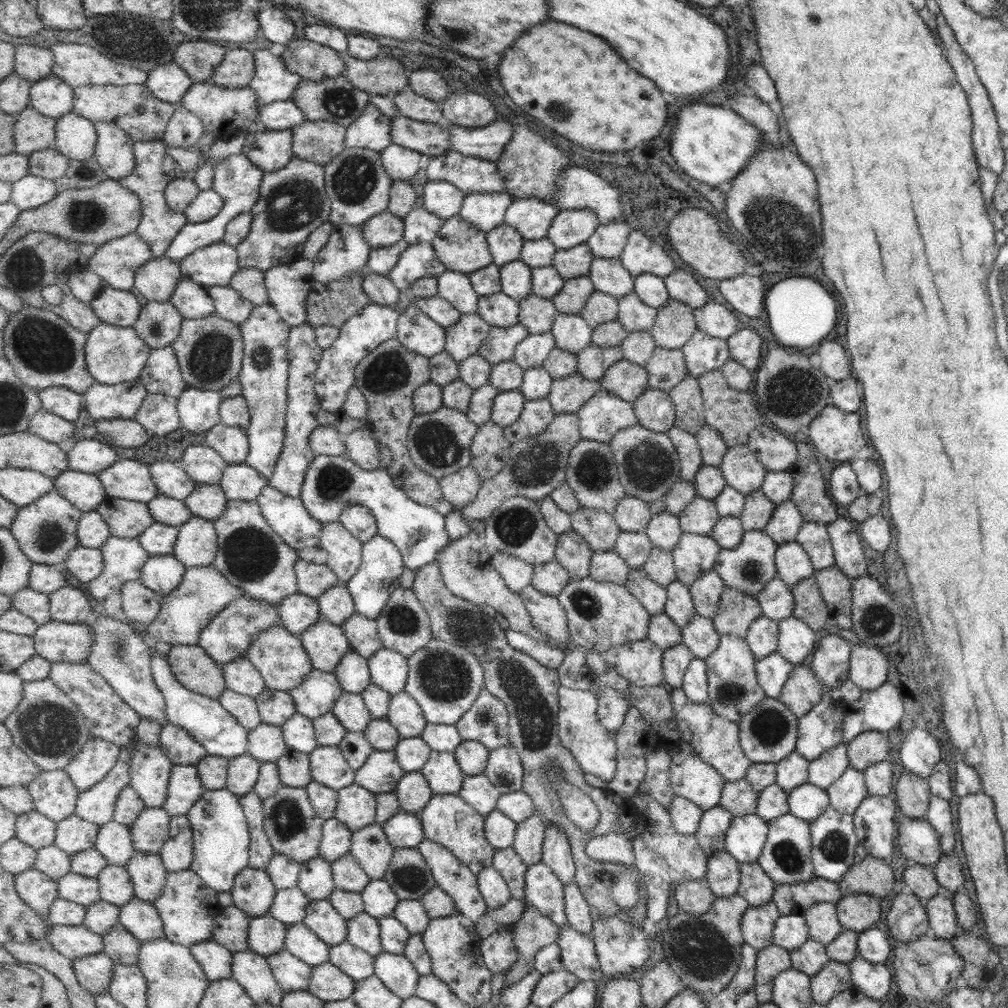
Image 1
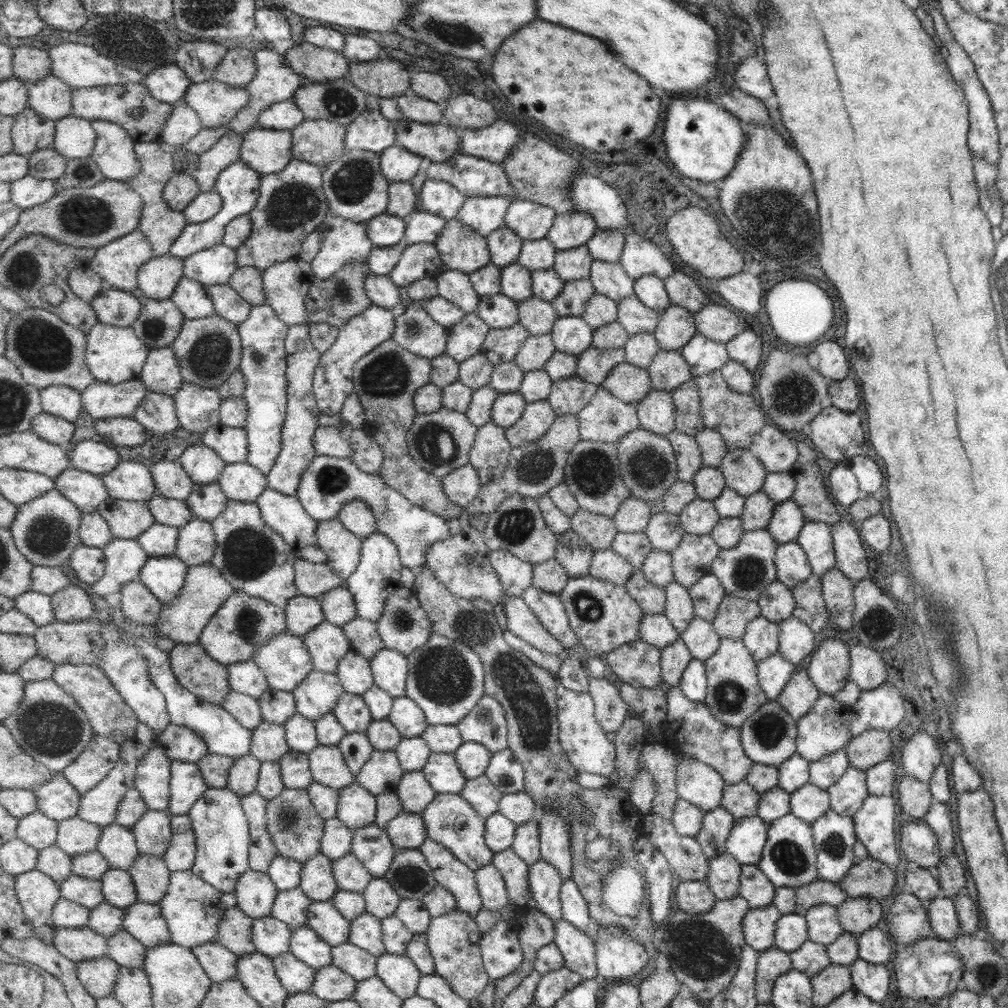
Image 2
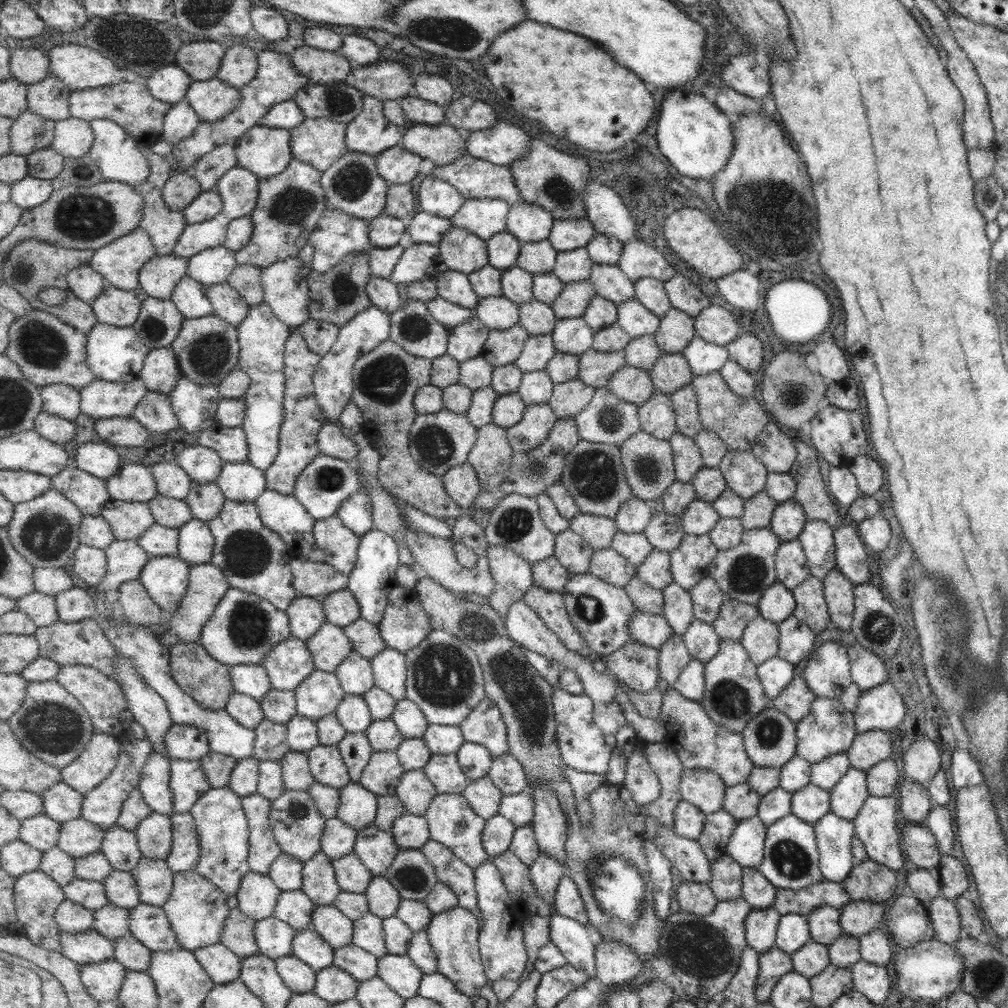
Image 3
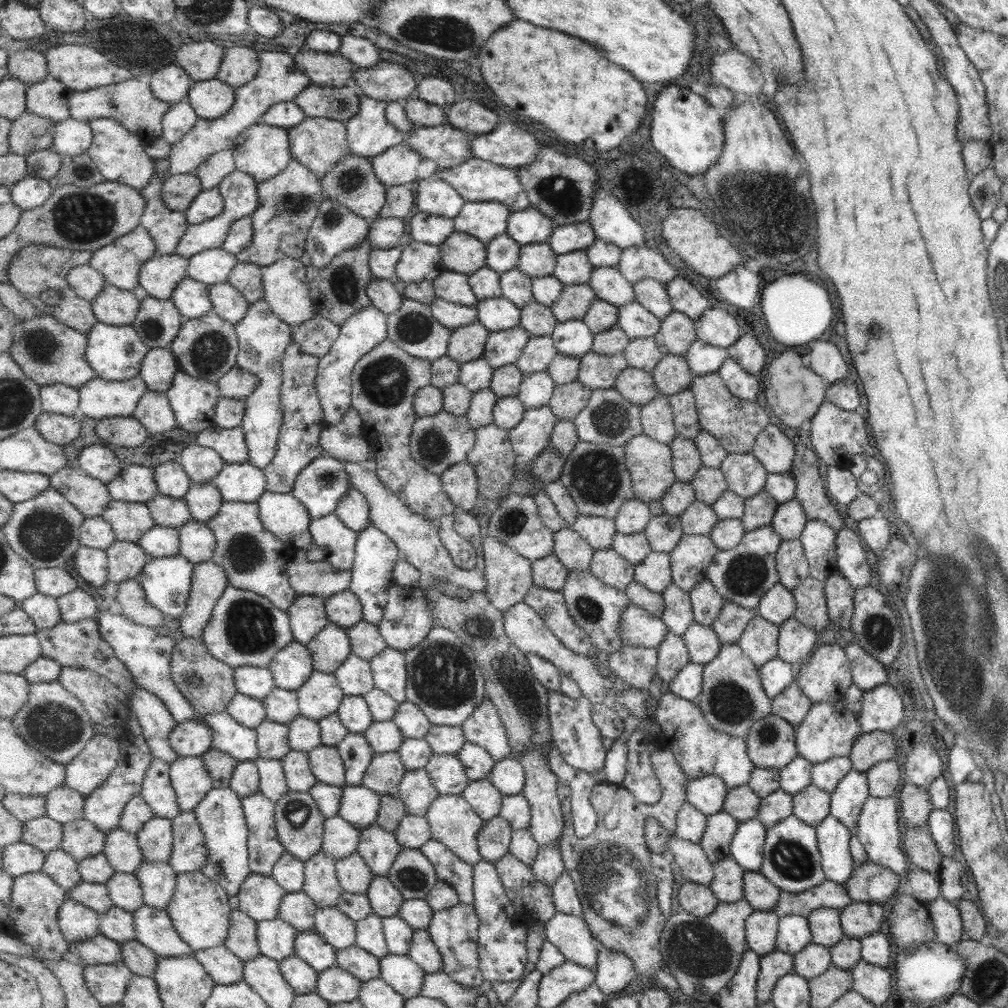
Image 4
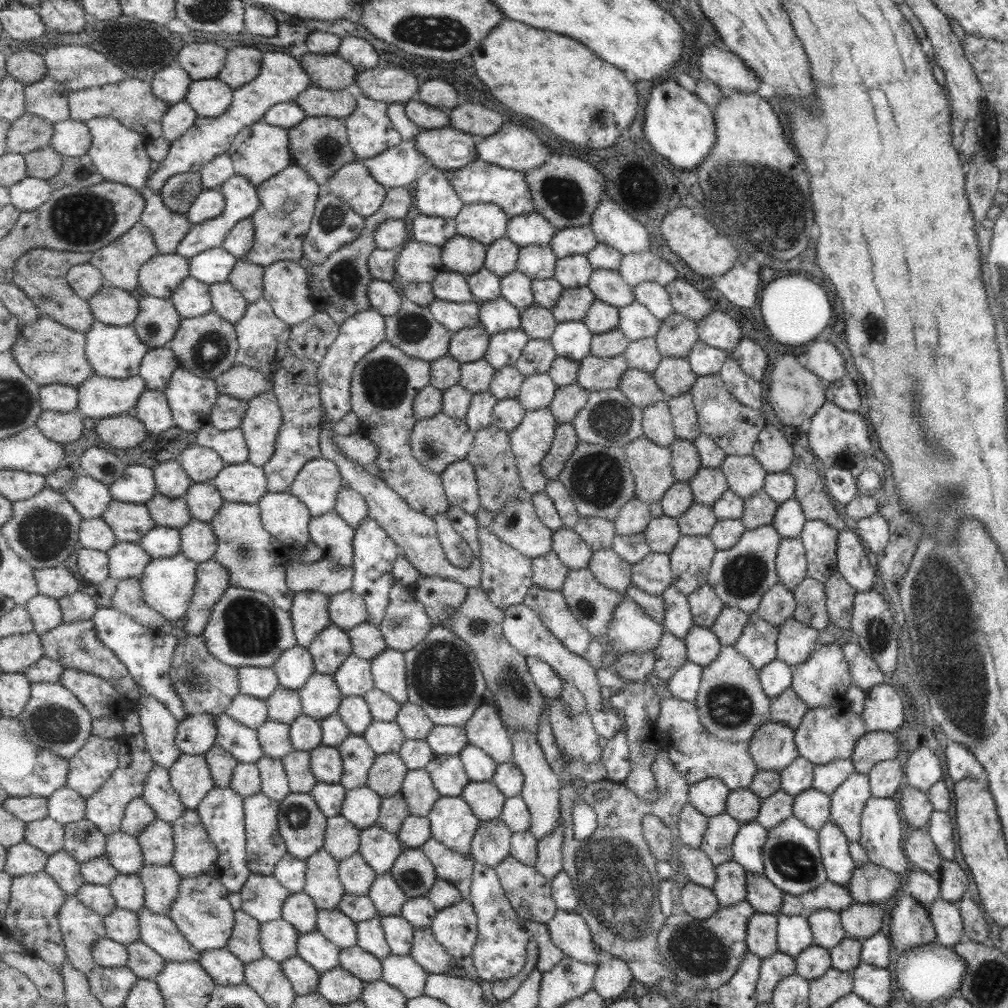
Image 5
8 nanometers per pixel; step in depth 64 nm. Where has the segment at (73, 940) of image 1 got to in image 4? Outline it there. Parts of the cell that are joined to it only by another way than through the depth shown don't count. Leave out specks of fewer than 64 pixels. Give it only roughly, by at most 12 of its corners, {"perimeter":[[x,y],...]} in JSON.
{"perimeter":[[102,933],[74,944],[69,957],[83,965],[122,960],[120,944]]}

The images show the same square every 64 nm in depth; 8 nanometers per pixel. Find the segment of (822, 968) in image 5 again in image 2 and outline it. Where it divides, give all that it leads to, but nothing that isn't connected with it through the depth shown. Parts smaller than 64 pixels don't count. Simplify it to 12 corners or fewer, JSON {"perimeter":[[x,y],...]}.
{"perimeter":[[807,940],[788,954],[811,978],[830,964],[825,945]]}

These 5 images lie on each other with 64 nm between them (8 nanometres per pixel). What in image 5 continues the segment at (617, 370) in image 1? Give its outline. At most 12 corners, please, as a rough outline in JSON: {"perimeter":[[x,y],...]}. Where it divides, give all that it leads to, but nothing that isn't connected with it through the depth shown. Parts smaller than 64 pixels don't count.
{"perimeter":[[623,373],[619,389],[642,409],[669,398],[652,373]]}

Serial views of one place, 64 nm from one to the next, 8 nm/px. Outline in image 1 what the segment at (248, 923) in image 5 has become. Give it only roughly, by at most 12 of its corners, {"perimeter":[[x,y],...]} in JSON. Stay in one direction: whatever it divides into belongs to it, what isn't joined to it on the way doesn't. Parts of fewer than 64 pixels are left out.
{"perimeter":[[237,906],[223,908],[213,940],[232,954],[251,950],[252,917]]}

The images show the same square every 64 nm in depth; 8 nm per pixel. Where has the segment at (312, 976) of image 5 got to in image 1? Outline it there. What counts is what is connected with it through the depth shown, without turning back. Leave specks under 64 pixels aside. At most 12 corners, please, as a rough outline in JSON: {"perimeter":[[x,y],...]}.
{"perimeter":[[286,949],[266,958],[286,993],[308,991],[314,967]]}

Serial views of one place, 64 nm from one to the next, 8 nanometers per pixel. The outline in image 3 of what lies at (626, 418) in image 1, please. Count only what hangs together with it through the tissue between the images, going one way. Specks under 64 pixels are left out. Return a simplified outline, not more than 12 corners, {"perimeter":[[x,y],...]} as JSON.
{"perimeter":[[597,387],[574,417],[581,439],[621,447],[642,431],[639,405]]}

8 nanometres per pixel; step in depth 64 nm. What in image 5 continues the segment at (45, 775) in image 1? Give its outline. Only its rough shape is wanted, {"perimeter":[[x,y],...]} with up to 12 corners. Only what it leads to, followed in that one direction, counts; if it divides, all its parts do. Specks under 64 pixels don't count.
{"perimeter":[[65,785],[48,797],[64,825],[86,818],[87,799]]}

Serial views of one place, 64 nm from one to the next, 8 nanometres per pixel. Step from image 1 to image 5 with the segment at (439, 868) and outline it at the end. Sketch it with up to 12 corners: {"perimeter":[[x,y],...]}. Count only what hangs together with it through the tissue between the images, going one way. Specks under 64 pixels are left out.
{"perimeter":[[435,837],[420,849],[438,878],[454,883],[469,900],[474,859]]}

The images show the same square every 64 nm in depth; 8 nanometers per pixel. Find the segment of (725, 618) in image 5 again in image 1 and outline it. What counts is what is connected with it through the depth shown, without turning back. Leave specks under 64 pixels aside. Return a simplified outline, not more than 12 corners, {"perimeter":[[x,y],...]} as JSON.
{"perimeter":[[723,585],[710,619],[720,636],[743,639],[761,614],[753,595]]}

